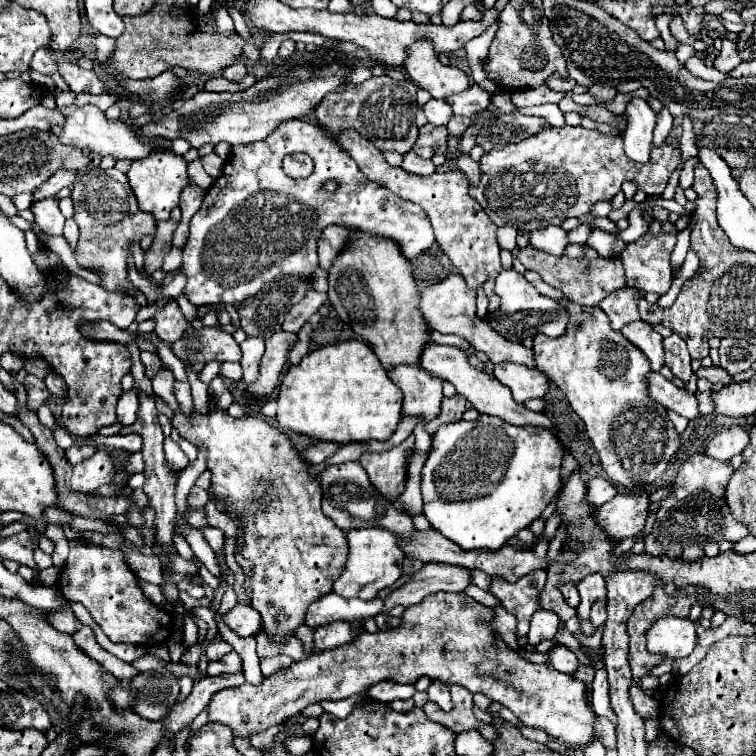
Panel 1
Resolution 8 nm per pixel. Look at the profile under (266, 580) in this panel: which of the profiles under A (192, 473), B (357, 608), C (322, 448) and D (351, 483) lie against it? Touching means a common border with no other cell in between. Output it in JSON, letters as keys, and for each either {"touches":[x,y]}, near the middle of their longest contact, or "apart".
{"A":{"touches":[207,454]},"B":{"touches":[312,602]},"C":{"touches":[303,459]},"D":{"touches":[323,511]}}

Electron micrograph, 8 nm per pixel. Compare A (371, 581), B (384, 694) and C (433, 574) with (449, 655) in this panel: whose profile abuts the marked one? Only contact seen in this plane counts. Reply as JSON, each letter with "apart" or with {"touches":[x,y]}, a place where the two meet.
{"A":"apart","B":{"touches":[392,681]},"C":{"touches":[434,593]}}

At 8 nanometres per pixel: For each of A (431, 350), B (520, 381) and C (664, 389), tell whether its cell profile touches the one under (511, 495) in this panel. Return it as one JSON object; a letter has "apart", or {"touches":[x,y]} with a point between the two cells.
{"A":{"touches":[517,425]},"B":"apart","C":"apart"}

